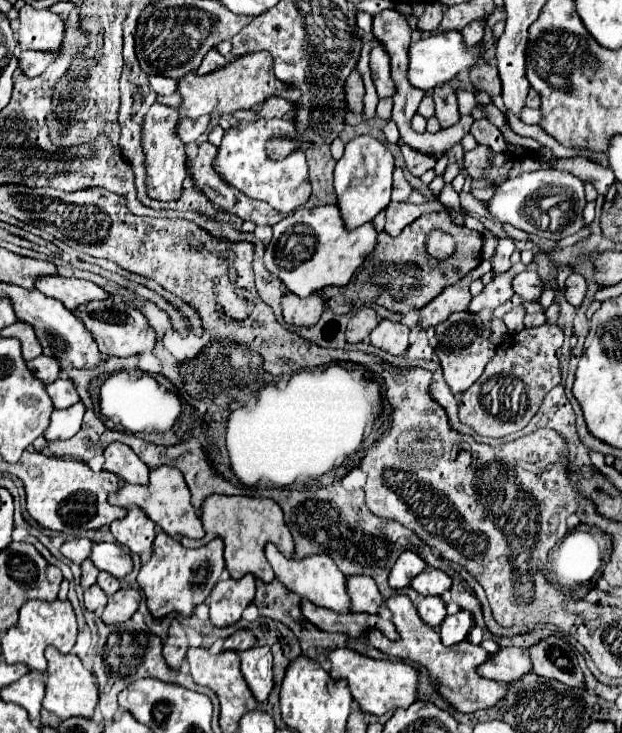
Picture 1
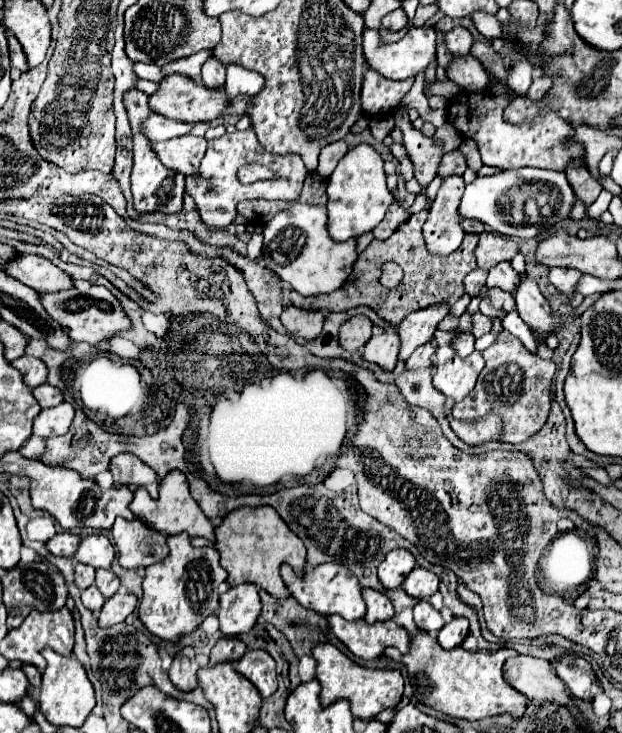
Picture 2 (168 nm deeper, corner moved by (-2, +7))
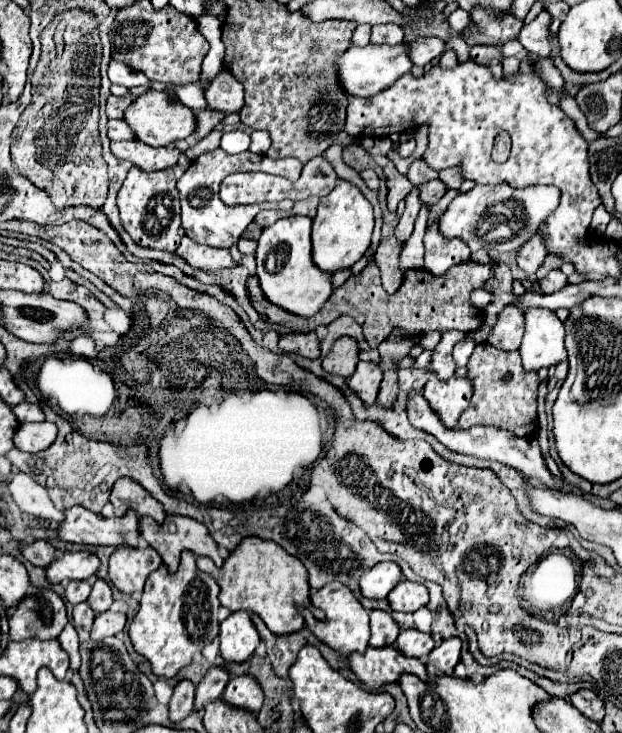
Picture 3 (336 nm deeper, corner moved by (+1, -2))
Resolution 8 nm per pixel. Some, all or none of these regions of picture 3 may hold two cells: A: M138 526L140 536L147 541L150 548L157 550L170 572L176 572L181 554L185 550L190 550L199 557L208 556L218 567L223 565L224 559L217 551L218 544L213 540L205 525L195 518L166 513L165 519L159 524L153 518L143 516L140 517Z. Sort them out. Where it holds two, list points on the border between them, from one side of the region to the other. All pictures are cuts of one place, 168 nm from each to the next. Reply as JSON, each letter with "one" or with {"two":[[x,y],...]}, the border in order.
{"A":"one"}

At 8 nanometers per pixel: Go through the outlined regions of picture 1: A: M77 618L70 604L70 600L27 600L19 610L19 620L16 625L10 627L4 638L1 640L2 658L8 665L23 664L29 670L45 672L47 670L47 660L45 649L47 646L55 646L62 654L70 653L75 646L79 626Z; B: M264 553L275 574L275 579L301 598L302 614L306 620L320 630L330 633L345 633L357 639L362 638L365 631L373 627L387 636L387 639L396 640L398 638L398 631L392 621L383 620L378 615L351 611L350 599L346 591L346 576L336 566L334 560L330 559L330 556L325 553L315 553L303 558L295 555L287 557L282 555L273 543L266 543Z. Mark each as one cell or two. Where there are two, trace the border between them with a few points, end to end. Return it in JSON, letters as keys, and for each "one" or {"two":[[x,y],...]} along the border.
{"A":"one","B":{"two":[[301,599],[309,599],[319,606],[334,611],[351,611]]}}

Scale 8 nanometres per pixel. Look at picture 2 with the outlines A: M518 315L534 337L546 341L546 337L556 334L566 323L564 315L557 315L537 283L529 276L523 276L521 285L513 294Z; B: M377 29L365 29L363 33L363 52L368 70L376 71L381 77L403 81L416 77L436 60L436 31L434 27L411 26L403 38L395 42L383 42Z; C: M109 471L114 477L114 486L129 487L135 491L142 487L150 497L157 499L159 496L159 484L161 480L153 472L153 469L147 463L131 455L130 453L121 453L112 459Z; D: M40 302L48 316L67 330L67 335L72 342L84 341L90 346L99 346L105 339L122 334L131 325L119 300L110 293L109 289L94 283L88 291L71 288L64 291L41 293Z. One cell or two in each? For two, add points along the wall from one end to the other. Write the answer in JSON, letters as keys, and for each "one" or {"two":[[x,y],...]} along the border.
{"A":"one","B":"one","C":"one","D":"one"}

